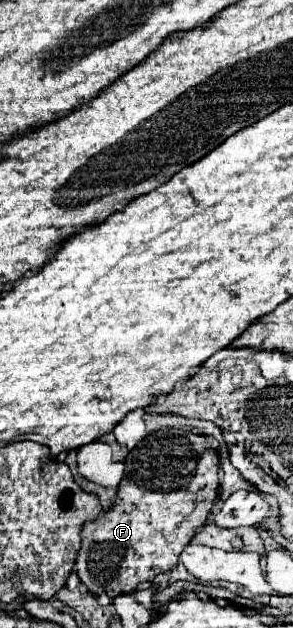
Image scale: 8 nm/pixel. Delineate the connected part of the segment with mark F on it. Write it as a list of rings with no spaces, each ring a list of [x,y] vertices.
[[[174,427],[150,433],[128,453],[124,459],[126,473],[118,485],[114,505],[106,513],[100,513],[98,519],[88,521],[82,529],[82,547],[78,551],[76,571],[88,591],[94,595],[106,591],[108,597],[130,593],[140,581],[152,581],[156,575],[166,573],[178,565],[182,549],[190,543],[196,529],[206,523],[214,507],[214,499],[218,497],[220,457],[216,449],[206,447],[206,439],[206,435]]]

